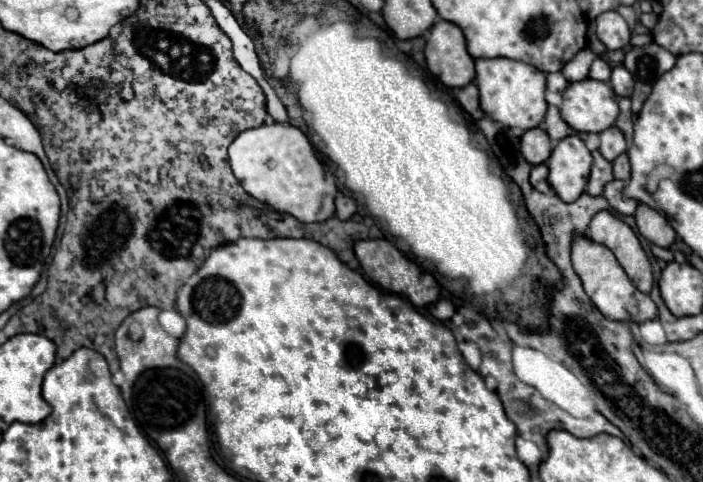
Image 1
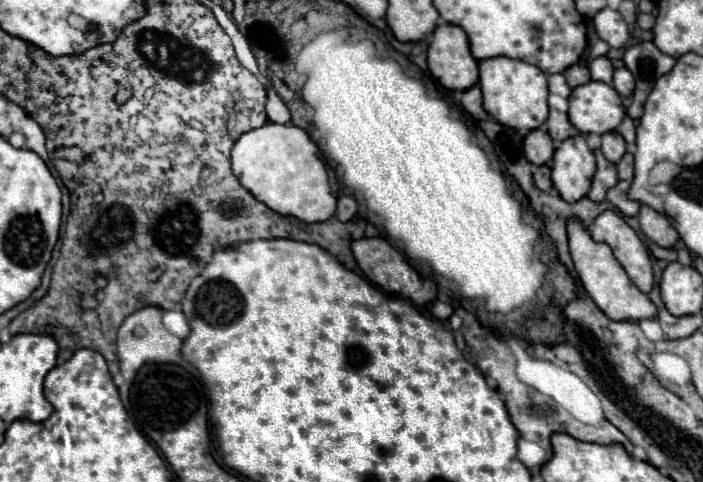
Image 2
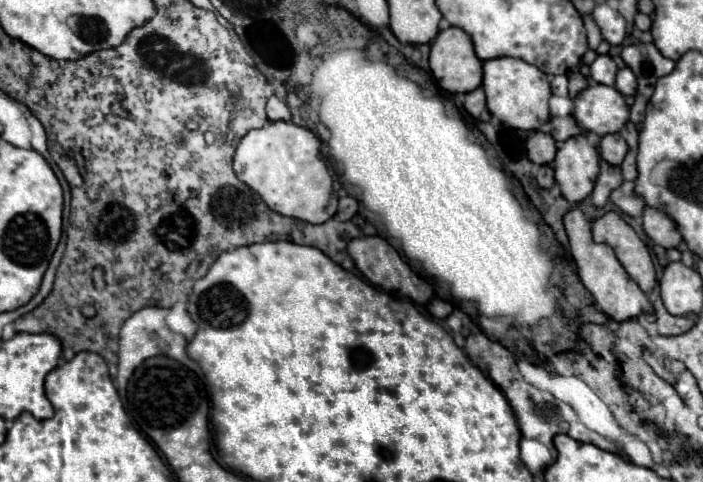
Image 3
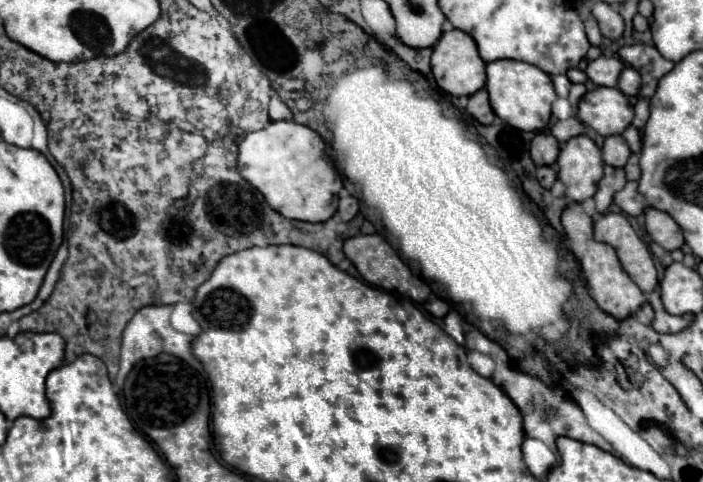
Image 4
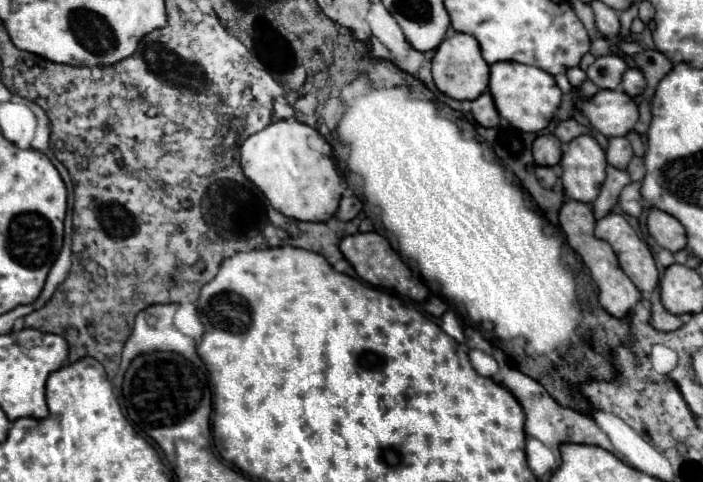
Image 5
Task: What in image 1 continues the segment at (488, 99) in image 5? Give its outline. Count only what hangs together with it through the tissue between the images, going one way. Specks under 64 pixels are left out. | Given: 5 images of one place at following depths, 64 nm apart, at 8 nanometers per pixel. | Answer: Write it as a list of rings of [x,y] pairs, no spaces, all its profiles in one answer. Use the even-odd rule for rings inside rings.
[[[470,82],[468,86],[460,88],[458,90],[458,102],[462,104],[462,108],[474,118],[474,120],[480,120],[484,116],[480,104],[478,104],[478,88],[474,82]]]

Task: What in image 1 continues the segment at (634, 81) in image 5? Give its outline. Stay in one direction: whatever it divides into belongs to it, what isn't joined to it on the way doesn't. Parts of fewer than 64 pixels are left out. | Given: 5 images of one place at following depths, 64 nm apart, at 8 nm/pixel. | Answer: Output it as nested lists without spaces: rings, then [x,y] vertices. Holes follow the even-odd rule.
[[[616,66],[610,76],[610,86],[616,92],[616,96],[630,96],[634,88],[634,78],[624,66]]]

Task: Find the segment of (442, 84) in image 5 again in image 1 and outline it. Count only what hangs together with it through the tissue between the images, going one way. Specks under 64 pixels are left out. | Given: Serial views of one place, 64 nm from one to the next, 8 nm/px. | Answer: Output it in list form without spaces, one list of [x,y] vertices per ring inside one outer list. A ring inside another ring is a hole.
[[[436,22],[430,28],[424,56],[428,70],[448,88],[462,88],[474,78],[474,58],[466,52],[466,40],[456,24]]]

